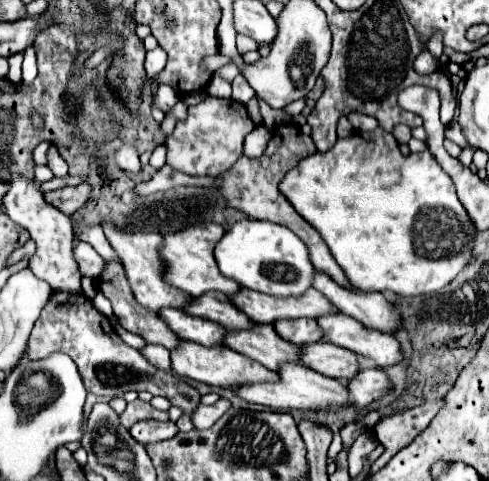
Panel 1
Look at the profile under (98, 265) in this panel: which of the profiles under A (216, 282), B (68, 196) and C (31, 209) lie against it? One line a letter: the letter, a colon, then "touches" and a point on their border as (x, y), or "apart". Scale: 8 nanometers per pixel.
A: apart
B: apart
C: touches (76, 260)

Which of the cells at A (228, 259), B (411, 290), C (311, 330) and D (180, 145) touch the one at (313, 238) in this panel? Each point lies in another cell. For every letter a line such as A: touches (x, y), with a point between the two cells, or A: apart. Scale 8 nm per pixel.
A: touches (293, 232)
B: touches (311, 224)
C: apart
D: touches (232, 166)

